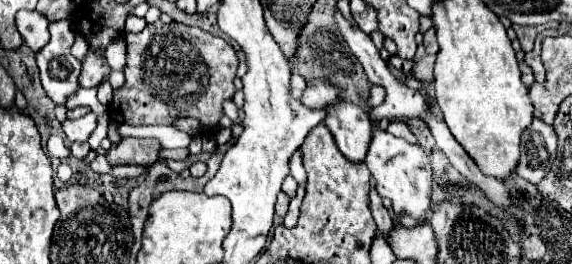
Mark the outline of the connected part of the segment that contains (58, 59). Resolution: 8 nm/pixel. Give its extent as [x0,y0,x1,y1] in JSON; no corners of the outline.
[36,21,82,107]

